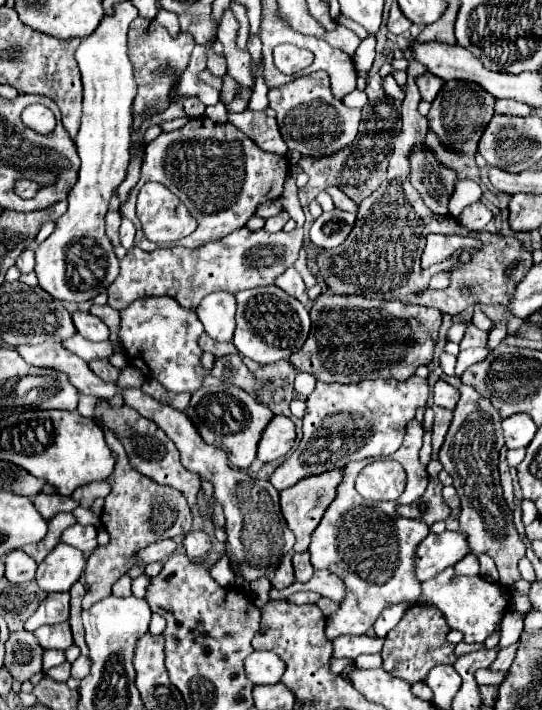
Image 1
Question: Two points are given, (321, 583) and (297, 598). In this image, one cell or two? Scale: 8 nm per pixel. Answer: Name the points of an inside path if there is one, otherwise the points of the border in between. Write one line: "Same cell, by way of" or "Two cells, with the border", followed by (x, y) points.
Two cells, with the border (287, 600), (287, 597), (290, 597), (290, 594), (299, 591), (312, 590), (312, 592), (318, 593), (320, 597)

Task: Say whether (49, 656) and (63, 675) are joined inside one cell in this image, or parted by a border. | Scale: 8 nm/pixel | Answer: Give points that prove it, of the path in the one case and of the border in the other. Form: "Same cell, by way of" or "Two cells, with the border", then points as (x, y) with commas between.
Two cells, with the border (45, 670), (59, 666), (66, 660)

